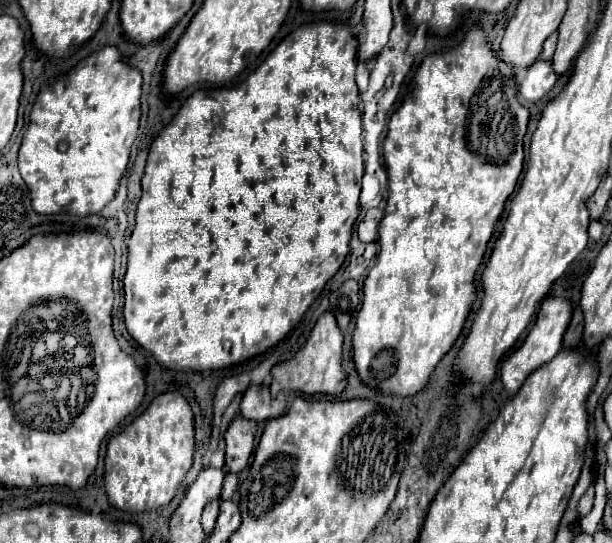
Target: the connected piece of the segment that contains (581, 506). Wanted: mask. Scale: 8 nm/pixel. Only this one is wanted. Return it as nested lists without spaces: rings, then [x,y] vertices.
[[[591,486],[591,488],[587,488],[587,492],[581,496],[581,500],[577,504],[579,518],[583,518],[583,516],[587,516],[591,512],[591,508],[593,508],[593,496],[595,496],[595,488]]]

